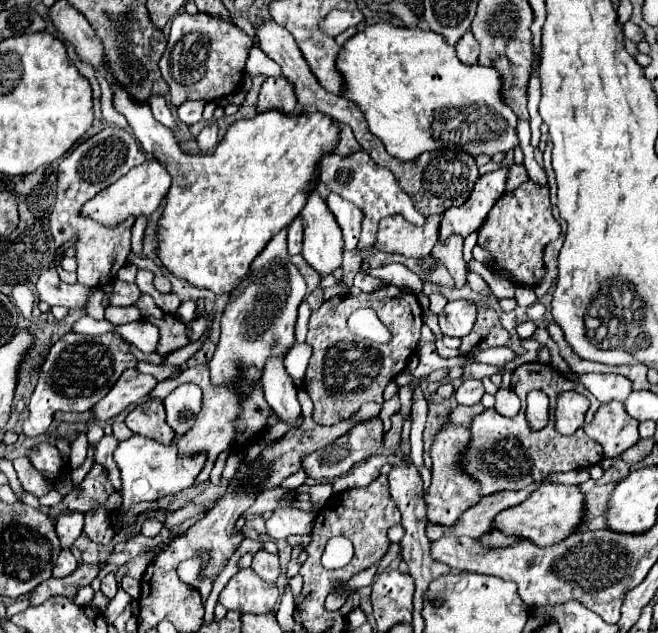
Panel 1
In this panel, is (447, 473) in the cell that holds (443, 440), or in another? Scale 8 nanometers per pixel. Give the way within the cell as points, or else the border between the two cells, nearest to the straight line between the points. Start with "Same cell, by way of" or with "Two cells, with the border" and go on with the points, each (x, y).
Same cell, by way of (442, 457)

